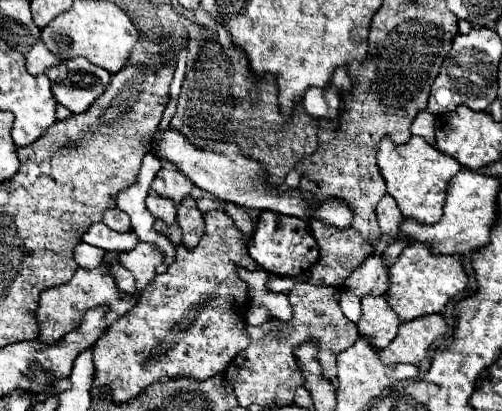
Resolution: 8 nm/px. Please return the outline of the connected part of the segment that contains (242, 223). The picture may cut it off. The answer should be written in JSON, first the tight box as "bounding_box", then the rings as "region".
{"bounding_box":[225,204,253,236],"region":[[[227,204],[227,206],[225,206],[225,212],[233,218],[235,226],[237,226],[245,236],[251,236],[251,232],[253,232],[253,222],[251,222],[251,216],[249,216],[243,208],[239,208],[239,206],[235,206],[235,204]]]}

